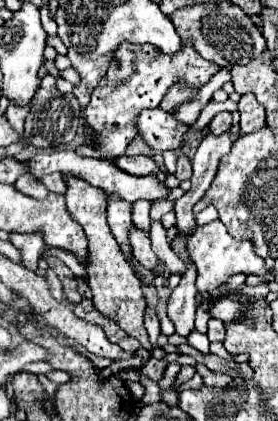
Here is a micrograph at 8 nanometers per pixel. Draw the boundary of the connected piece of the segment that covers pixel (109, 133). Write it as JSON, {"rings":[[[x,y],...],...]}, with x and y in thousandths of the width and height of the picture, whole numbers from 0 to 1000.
{"rings":[[[439,102],[388,159],[374,192],[331,216],[331,235],[302,264],[317,297],[353,316],[353,363],[367,378],[410,378],[446,368],[460,340],[489,325],[489,273],[511,259],[554,259],[576,249],[604,211],[633,197],[676,207],[719,207],[748,197],[791,169],[784,154],[741,145],[683,102],[626,131],[568,121],[554,107],[475,107]]]}

